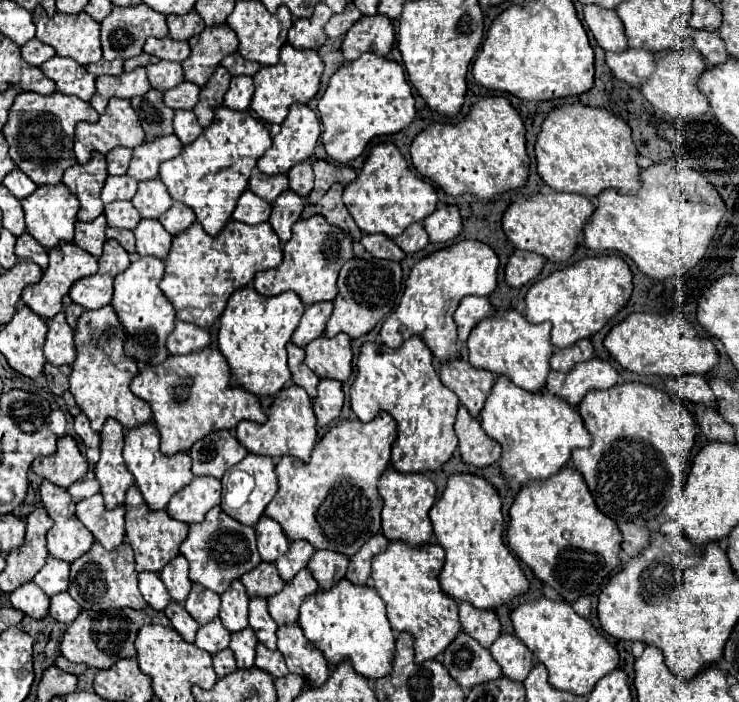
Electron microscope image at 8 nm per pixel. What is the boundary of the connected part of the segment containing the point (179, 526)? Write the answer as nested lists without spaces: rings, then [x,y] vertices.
[[[129,486],[127,494],[125,494],[125,510],[127,510],[127,514],[125,514],[127,538],[129,538],[131,548],[135,550],[137,572],[143,572],[143,570],[159,572],[161,566],[165,566],[165,562],[169,562],[171,558],[175,558],[179,554],[179,544],[185,540],[189,526],[185,522],[171,518],[167,510],[149,510],[149,506],[145,506],[145,500],[141,498],[141,492],[137,490],[137,486]]]

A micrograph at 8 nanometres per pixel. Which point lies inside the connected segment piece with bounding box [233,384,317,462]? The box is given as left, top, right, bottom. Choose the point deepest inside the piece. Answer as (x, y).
(291, 428)

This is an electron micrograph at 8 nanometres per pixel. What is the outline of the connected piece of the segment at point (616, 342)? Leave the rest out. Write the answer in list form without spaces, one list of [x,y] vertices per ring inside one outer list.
[[[633,312],[609,330],[603,344],[623,368],[639,374],[707,374],[719,360],[713,338],[697,336],[693,326],[685,320],[677,320],[673,316],[663,314]]]

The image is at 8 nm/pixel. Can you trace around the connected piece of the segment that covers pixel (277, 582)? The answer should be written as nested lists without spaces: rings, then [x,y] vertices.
[[[261,562],[257,568],[243,574],[241,582],[245,584],[249,596],[263,596],[263,598],[269,598],[269,594],[275,594],[283,586],[275,562]]]

